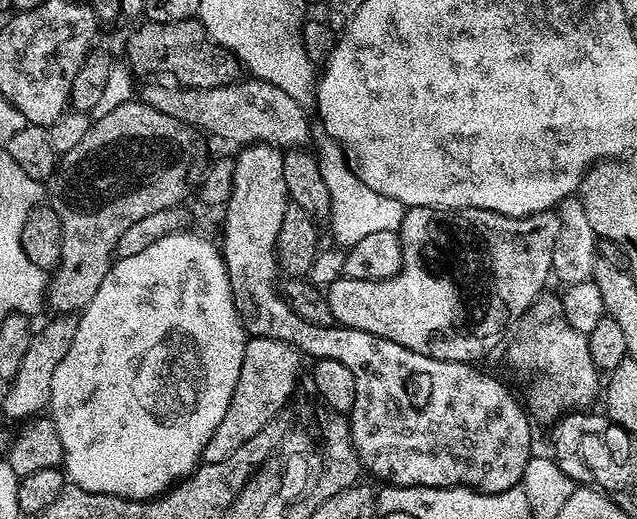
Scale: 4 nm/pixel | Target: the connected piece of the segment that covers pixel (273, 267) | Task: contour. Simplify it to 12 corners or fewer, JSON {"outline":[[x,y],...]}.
{"outline":[[283,154],[233,158],[220,252],[247,334],[356,379],[379,482],[503,493],[532,421],[477,364],[313,325],[282,296]]}

